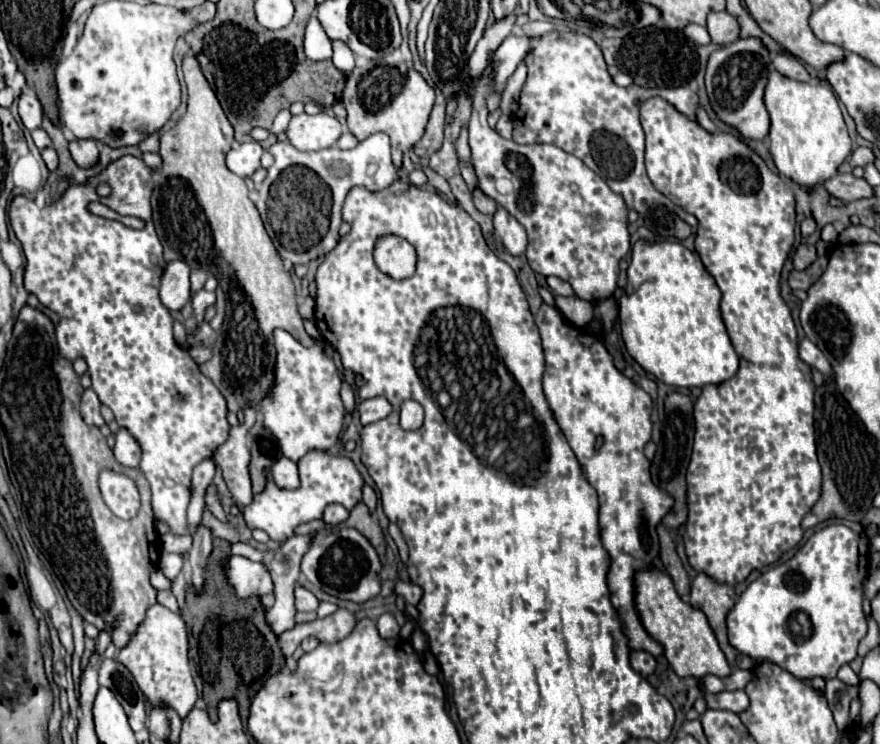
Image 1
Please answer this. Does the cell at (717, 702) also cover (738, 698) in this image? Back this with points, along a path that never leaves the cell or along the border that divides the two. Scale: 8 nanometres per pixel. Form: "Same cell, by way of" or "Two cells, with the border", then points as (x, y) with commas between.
Same cell, by way of (733, 707)

